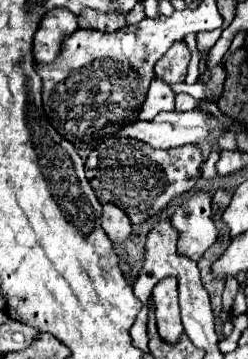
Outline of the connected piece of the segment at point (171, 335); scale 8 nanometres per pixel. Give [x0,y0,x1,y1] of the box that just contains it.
[153,277,183,343]

